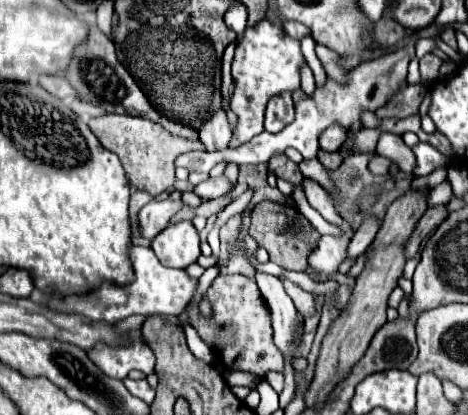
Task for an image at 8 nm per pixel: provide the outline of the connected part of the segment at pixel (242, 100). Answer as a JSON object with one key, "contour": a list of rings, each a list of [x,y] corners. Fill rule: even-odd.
{"contour":[[[259,21],[251,29],[245,29],[241,43],[235,49],[233,59],[233,79],[235,91],[231,97],[231,109],[237,113],[237,129],[231,139],[231,147],[239,147],[251,141],[255,135],[263,131],[263,115],[269,97],[281,91],[297,91],[299,89],[299,69],[303,65],[303,53],[299,41],[289,39],[281,27],[271,21]]]}

